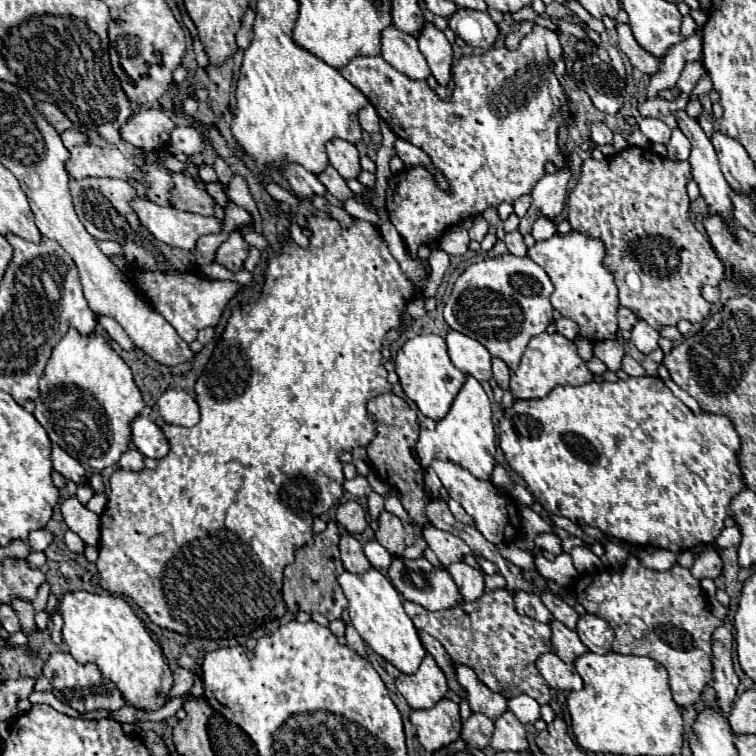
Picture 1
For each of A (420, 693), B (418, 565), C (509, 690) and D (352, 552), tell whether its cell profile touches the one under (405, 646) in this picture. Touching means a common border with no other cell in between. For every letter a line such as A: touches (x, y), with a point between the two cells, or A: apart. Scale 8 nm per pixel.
A: touches (417, 667)
B: touches (392, 584)
C: touches (409, 617)
D: touches (357, 574)

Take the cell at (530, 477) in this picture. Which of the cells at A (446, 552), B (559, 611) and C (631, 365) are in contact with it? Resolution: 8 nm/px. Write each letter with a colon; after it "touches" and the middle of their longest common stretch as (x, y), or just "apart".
A: apart
B: apart
C: touches (638, 376)

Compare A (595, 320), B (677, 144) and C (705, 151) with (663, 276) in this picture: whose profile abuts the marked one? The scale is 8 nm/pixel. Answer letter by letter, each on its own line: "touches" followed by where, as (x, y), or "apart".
A: touches (602, 261)
B: touches (676, 160)
C: touches (690, 169)

